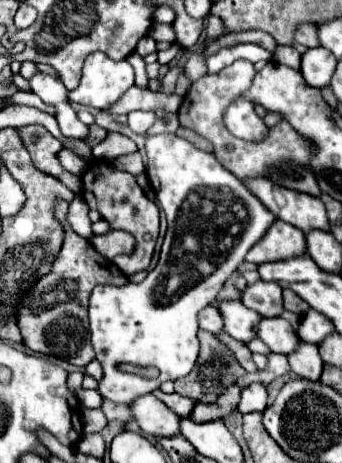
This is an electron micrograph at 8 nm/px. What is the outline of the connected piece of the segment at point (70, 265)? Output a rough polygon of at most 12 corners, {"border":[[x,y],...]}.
{"border":[[55,216],[65,242],[21,300],[23,344],[75,366],[95,358],[89,294],[129,280]]}

